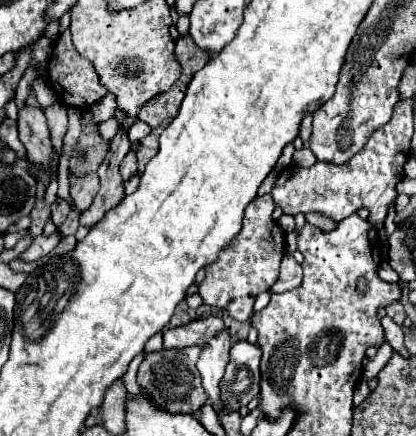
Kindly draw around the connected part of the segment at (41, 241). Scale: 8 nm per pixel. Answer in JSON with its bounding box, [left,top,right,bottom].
[21,230,61,260]

